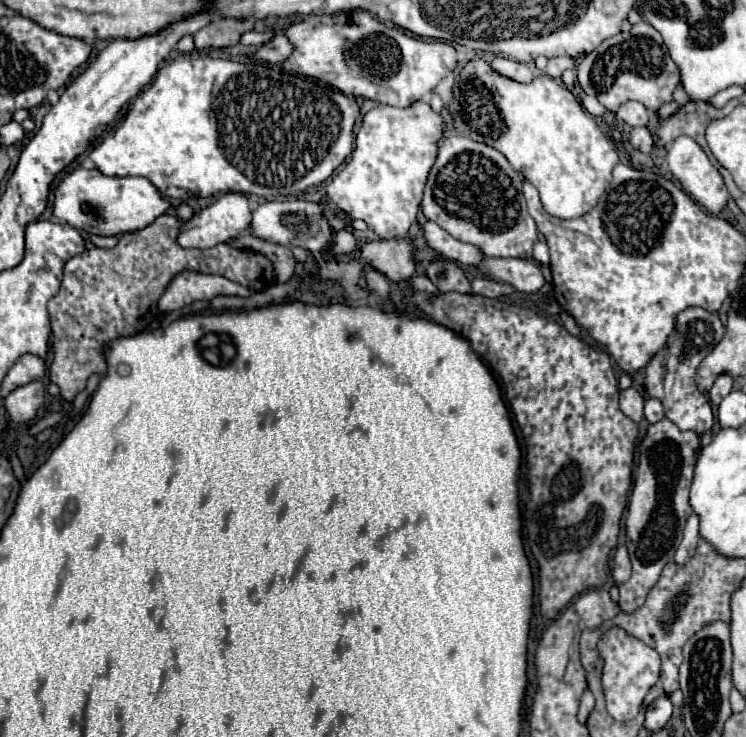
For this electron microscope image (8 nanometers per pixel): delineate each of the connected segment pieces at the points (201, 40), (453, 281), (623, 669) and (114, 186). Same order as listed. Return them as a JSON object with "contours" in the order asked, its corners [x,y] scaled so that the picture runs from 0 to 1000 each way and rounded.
{"contours":[[[[282,30],[263,43],[263,65],[300,65],[322,57],[322,49],[340,41],[340,30]]],[[[587,350],[582,353],[574,366],[574,377],[590,396],[617,396],[617,399],[630,399],[630,383],[625,372],[619,369],[617,361],[611,361],[603,353]]],[[[820,852],[810,860],[802,874],[804,887],[810,893],[810,912],[807,912],[807,931],[812,942],[815,969],[826,977],[845,977],[855,969],[855,961],[869,942],[869,934],[877,931],[885,915],[885,898],[879,882],[871,882],[863,871],[845,866],[834,852]]],[[[105,228],[91,236],[72,263],[72,293],[94,307],[131,320],[161,320],[185,315],[223,290],[228,274],[196,242],[147,242],[134,231]]]]}

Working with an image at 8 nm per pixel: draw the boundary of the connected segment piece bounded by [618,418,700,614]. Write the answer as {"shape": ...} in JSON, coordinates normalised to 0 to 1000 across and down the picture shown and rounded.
{"shape":[[[895,567],[871,575],[855,602],[855,630],[850,643],[850,662],[839,700],[839,744],[847,763],[847,784],[831,798],[828,822],[834,830],[855,828],[877,790],[882,790],[887,771],[903,757],[914,735],[914,719],[928,697],[922,684],[930,630],[938,616],[938,592],[914,586]]]}

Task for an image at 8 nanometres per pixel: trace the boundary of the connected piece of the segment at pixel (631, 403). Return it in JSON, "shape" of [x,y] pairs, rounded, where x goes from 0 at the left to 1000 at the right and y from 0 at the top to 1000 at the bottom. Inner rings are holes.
{"shape":[[[831,529],[831,556],[850,573],[858,573],[863,567],[863,540],[850,529]]]}

